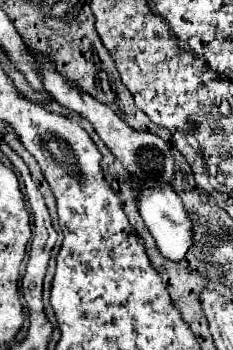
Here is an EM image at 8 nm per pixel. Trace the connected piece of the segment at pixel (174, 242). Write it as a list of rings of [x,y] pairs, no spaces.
[[[137,185],[137,209],[139,209],[145,225],[149,227],[151,235],[155,237],[159,251],[171,261],[183,259],[193,243],[193,239],[191,239],[193,233],[191,233],[191,221],[183,209],[179,195],[169,185],[165,185],[165,187]]]

